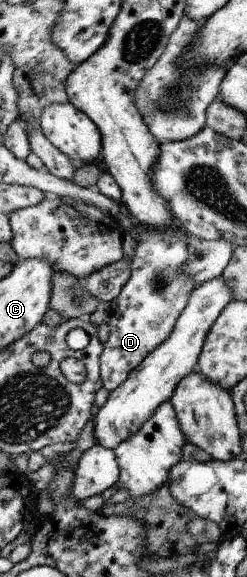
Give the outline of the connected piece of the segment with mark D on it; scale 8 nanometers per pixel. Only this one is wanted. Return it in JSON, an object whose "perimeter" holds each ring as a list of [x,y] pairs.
{"perimeter":[[[175,226],[165,231],[150,227],[136,238],[135,255],[129,261],[129,281],[116,297],[117,307],[109,312],[105,321],[109,325],[109,339],[100,355],[100,376],[109,392],[116,390],[149,354],[169,339],[191,293],[195,292],[195,281],[191,275],[185,277],[187,273],[183,271],[191,255],[187,250],[190,237]]]}

